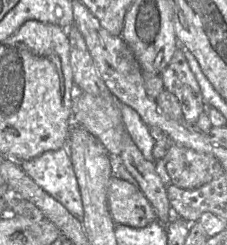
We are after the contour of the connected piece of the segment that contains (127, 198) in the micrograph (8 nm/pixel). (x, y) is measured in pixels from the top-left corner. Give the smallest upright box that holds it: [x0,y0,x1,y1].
[107,174,157,228]

